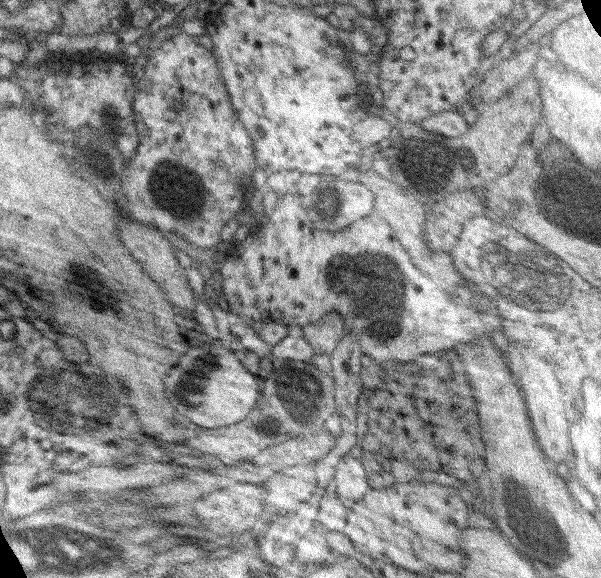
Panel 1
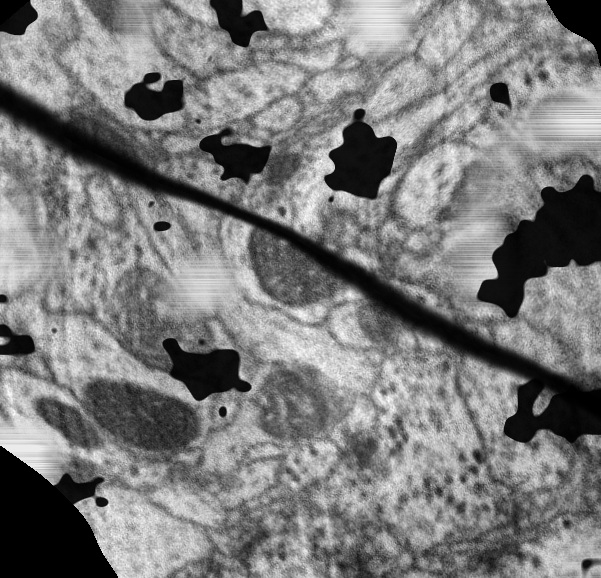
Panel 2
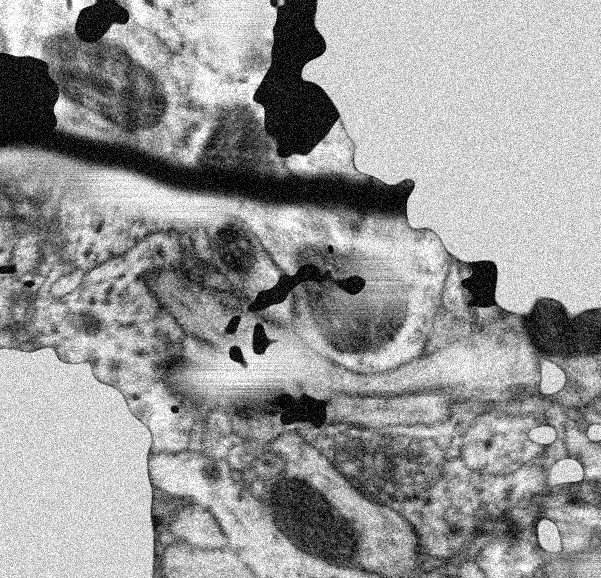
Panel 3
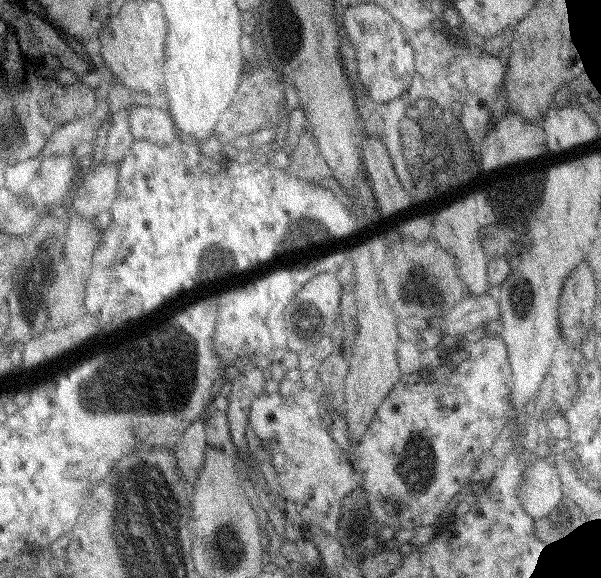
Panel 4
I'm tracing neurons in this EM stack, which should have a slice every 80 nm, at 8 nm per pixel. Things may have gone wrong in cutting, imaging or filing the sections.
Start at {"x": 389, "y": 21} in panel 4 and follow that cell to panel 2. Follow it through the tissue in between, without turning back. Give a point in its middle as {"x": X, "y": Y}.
{"x": 104, "y": 203}

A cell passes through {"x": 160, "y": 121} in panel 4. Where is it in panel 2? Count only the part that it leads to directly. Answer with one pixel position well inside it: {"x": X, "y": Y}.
{"x": 279, "y": 116}

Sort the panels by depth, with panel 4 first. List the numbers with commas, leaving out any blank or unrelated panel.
4, 3, 2, 1

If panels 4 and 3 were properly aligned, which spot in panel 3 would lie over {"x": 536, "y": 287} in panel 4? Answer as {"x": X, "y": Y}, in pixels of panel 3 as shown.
{"x": 215, "y": 487}

